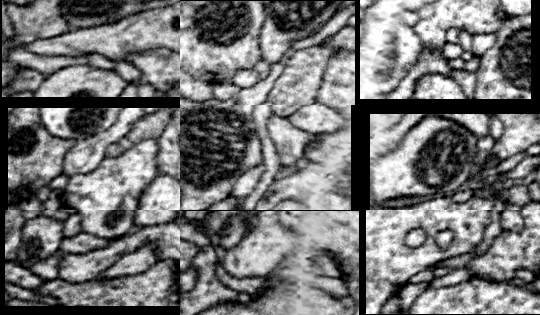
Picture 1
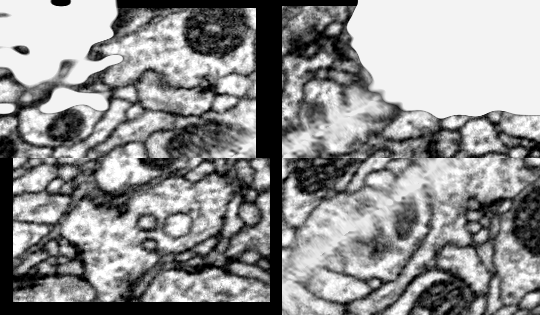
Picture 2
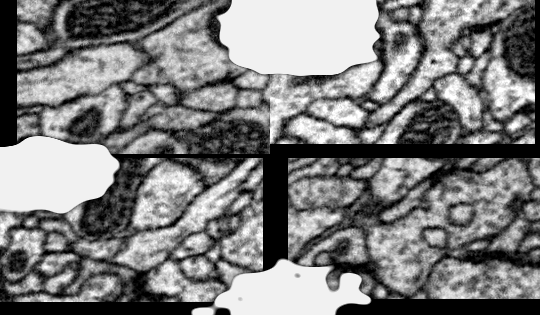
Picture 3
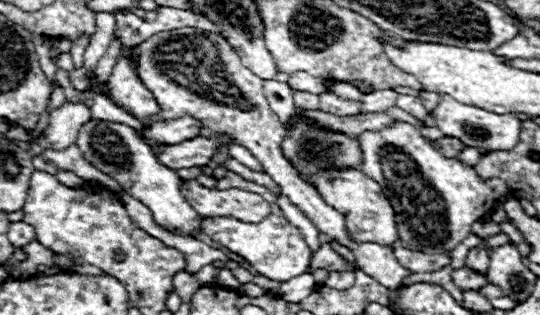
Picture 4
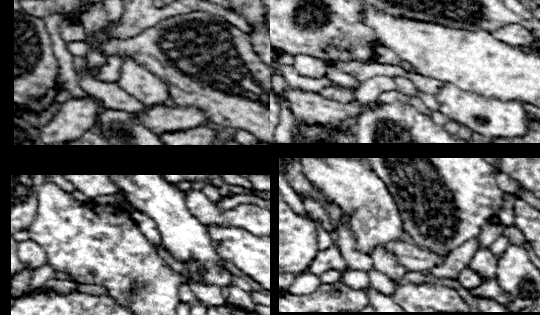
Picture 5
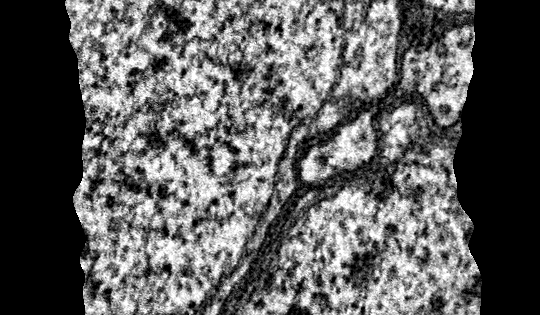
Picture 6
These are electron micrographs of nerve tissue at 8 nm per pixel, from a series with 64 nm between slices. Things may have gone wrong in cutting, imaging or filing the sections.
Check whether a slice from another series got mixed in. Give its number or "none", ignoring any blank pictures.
6

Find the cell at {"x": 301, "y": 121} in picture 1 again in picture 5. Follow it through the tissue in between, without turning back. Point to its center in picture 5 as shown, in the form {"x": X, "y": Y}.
{"x": 164, "y": 119}

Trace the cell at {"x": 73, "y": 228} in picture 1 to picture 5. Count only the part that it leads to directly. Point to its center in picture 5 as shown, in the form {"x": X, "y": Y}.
{"x": 485, "y": 262}

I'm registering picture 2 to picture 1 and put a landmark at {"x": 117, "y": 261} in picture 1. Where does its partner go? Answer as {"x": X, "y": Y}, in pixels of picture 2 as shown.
{"x": 382, "y": 130}

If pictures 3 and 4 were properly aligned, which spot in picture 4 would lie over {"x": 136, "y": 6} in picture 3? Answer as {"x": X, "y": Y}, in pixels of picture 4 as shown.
{"x": 419, "y": 10}

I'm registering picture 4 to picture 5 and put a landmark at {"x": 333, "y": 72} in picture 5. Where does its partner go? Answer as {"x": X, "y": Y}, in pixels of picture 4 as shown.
{"x": 333, "y": 87}

